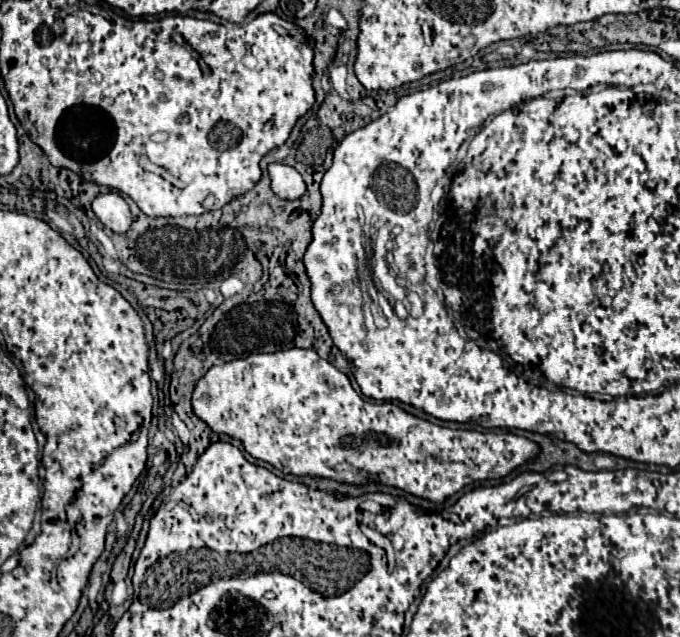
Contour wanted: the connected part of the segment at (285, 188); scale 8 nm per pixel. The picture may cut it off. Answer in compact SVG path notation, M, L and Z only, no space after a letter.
M270 164L268 166L270 180L272 180L272 190L278 198L284 200L296 200L306 192L306 184L302 176L286 164Z

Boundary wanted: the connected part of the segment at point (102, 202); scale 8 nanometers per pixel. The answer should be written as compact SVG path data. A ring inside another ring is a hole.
M104 192L98 194L92 202L92 210L96 214L96 218L108 226L112 232L124 234L130 224L132 224L132 214L130 208L126 204L126 200L118 194L118 192Z

